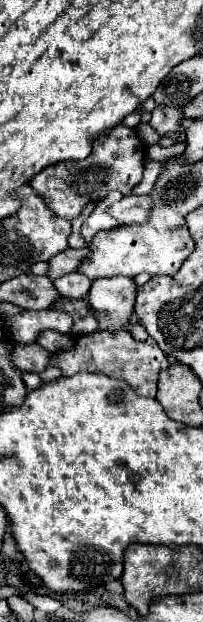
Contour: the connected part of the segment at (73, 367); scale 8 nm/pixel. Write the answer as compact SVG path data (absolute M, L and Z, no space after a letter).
M119 329L119 331L95 331L89 335L79 335L73 343L73 349L67 349L65 353L55 353L51 357L51 365L59 367L63 377L69 375L73 377L79 371L103 373L107 377L127 381L133 387L133 391L137 391L143 397L155 397L159 371L169 367L169 359L157 347L157 343L135 341L127 329Z

